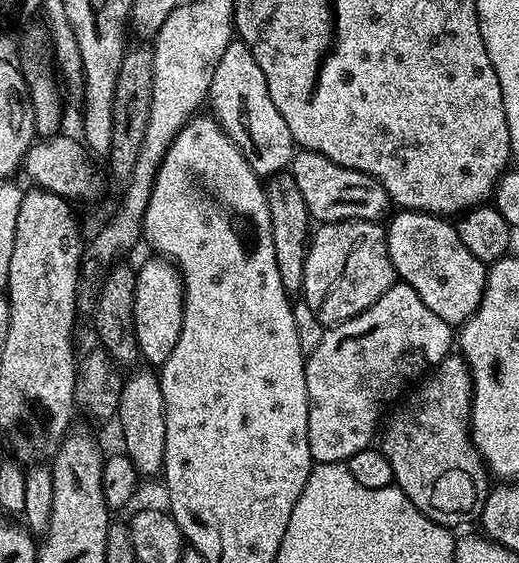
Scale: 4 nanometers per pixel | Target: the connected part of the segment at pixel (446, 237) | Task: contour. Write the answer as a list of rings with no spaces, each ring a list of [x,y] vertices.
[[[399,209],[390,216],[391,224],[386,224],[387,248],[393,261],[396,276],[408,283],[441,317],[441,321],[452,325],[462,325],[481,305],[487,284],[488,264],[482,263],[469,249],[465,249],[461,237],[457,237],[454,222],[444,216],[431,215],[428,211],[408,211]]]

